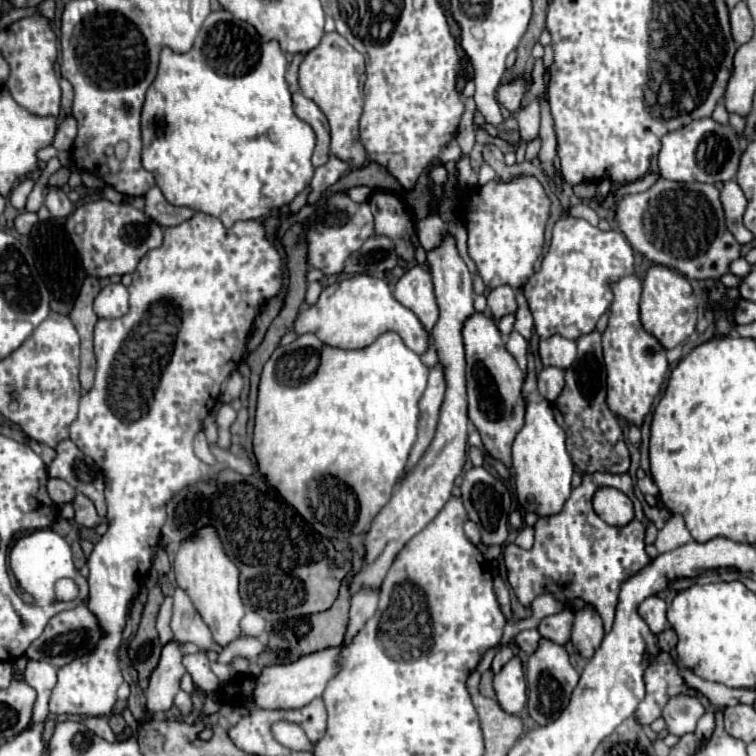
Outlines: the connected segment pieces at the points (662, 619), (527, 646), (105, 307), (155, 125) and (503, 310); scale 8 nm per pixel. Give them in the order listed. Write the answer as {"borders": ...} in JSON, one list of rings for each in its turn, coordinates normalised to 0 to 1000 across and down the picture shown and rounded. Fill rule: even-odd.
{"borders":[[[[860,788],[854,791],[847,802],[844,802],[844,812],[852,817],[852,823],[860,828],[860,833],[865,839],[873,839],[884,831],[884,820],[881,820],[881,796],[870,788]]],[[[690,833],[683,844],[680,844],[680,852],[693,860],[696,865],[704,865],[712,854],[712,847],[714,847],[714,839],[712,833]]],[[[143,376],[124,399],[130,421],[159,421],[169,413],[169,384],[161,376]]],[[[288,13],[288,16],[275,19],[251,69],[235,71],[225,63],[214,63],[209,98],[193,122],[193,135],[188,143],[188,193],[190,193],[188,220],[204,230],[206,246],[212,246],[222,267],[228,267],[230,272],[249,272],[254,278],[265,278],[270,283],[286,286],[294,291],[299,302],[304,302],[310,294],[317,294],[317,291],[341,291],[341,288],[354,286],[360,278],[368,278],[376,270],[384,270],[405,249],[405,243],[415,233],[415,220],[410,214],[410,206],[415,198],[415,177],[413,177],[413,169],[402,159],[397,159],[386,146],[384,119],[376,103],[378,90],[381,90],[381,82],[368,56],[349,56],[341,48],[336,34],[331,34],[323,26],[315,26],[302,13]]],[[[656,378],[646,389],[646,410],[653,418],[653,423],[661,423],[669,415],[683,413],[683,394],[680,384],[675,378]]]]}

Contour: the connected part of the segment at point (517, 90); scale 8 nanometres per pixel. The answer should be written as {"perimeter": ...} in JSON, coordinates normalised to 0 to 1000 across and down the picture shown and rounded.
{"perimeter":[[[685,103],[683,108],[667,108],[659,116],[659,135],[675,148],[683,151],[688,146],[688,138],[693,132],[693,124],[698,122],[698,108],[696,103]]]}

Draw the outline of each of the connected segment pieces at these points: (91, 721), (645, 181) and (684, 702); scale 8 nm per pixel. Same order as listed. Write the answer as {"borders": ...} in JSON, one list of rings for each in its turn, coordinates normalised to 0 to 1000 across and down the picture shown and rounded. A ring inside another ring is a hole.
{"borders":[[[[119,947],[119,950],[111,950],[108,955],[111,955],[111,960],[116,960],[132,976],[138,976],[143,981],[151,981],[153,979],[153,971],[146,966],[140,947]]],[[[854,230],[849,238],[841,238],[841,241],[836,241],[833,246],[825,246],[823,249],[823,257],[831,257],[831,254],[852,254],[852,251],[857,251],[868,238],[873,235],[873,230]]],[[[899,918],[894,923],[886,923],[884,931],[876,939],[876,950],[881,952],[884,968],[902,974],[910,968],[918,968],[923,950],[931,944],[931,934],[923,921]]]]}

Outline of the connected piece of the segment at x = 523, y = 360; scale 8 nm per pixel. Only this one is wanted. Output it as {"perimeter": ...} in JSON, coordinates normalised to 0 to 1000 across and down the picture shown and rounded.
{"perimeter":[[[677,439],[675,450],[669,452],[669,460],[680,471],[680,476],[685,479],[688,489],[696,495],[696,487],[698,487],[698,452],[693,450],[693,444],[685,442],[685,439]]]}

